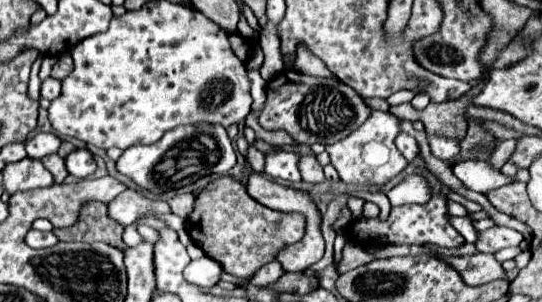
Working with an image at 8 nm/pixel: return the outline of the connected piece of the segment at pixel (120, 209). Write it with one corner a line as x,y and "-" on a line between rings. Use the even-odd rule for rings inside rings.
126,189
118,199
108,203
108,217
114,219
120,225
132,225
142,213
146,211
156,211
158,214
168,214
171,212
166,201
160,199
148,199
138,191

